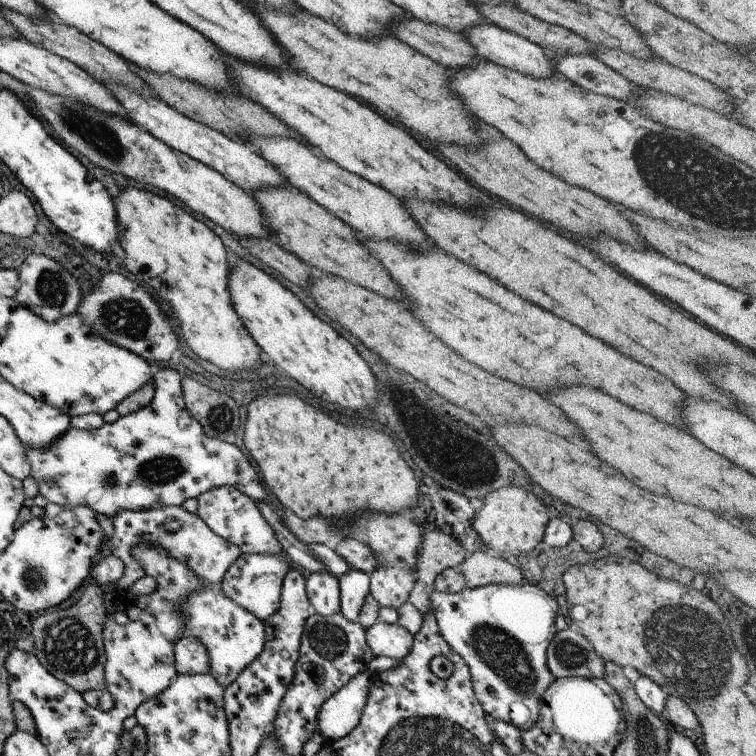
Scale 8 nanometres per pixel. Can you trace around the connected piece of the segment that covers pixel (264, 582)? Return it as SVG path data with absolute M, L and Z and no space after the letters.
M240 553L224 572L220 589L231 602L262 621L278 607L282 578L289 568L284 555Z

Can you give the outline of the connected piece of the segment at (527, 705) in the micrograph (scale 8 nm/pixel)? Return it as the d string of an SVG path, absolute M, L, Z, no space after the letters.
M531 583L516 585L485 585L468 589L464 587L456 593L429 593L429 608L435 617L439 634L468 666L472 691L482 711L495 721L503 721L521 730L529 730L539 714L539 698L543 690L555 680L547 668L545 648L557 632L553 627L557 616L557 604L551 595Z

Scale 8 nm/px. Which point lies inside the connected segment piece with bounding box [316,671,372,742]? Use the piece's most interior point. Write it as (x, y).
(339, 714)

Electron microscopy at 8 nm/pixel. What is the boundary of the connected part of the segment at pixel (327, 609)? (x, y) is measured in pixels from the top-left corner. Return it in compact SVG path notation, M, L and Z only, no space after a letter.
M329 571L312 572L304 580L304 589L309 604L320 615L335 614L340 610L337 576Z

